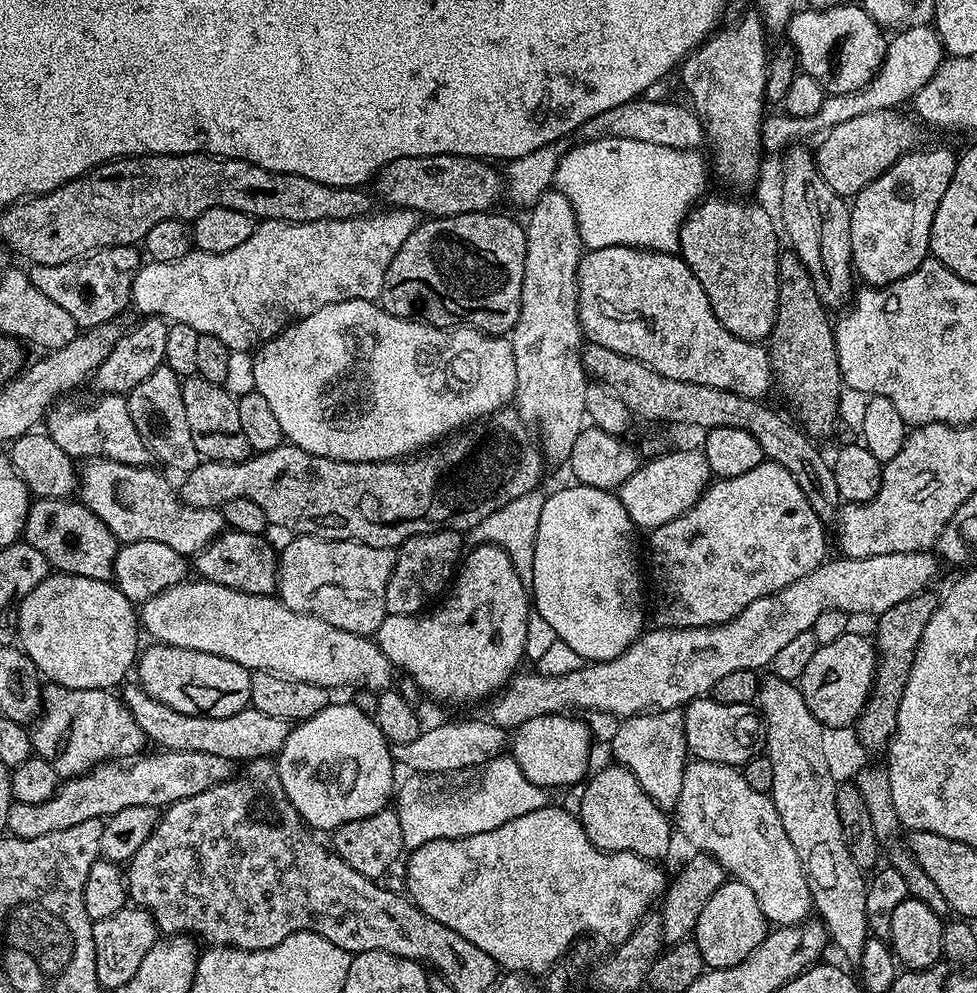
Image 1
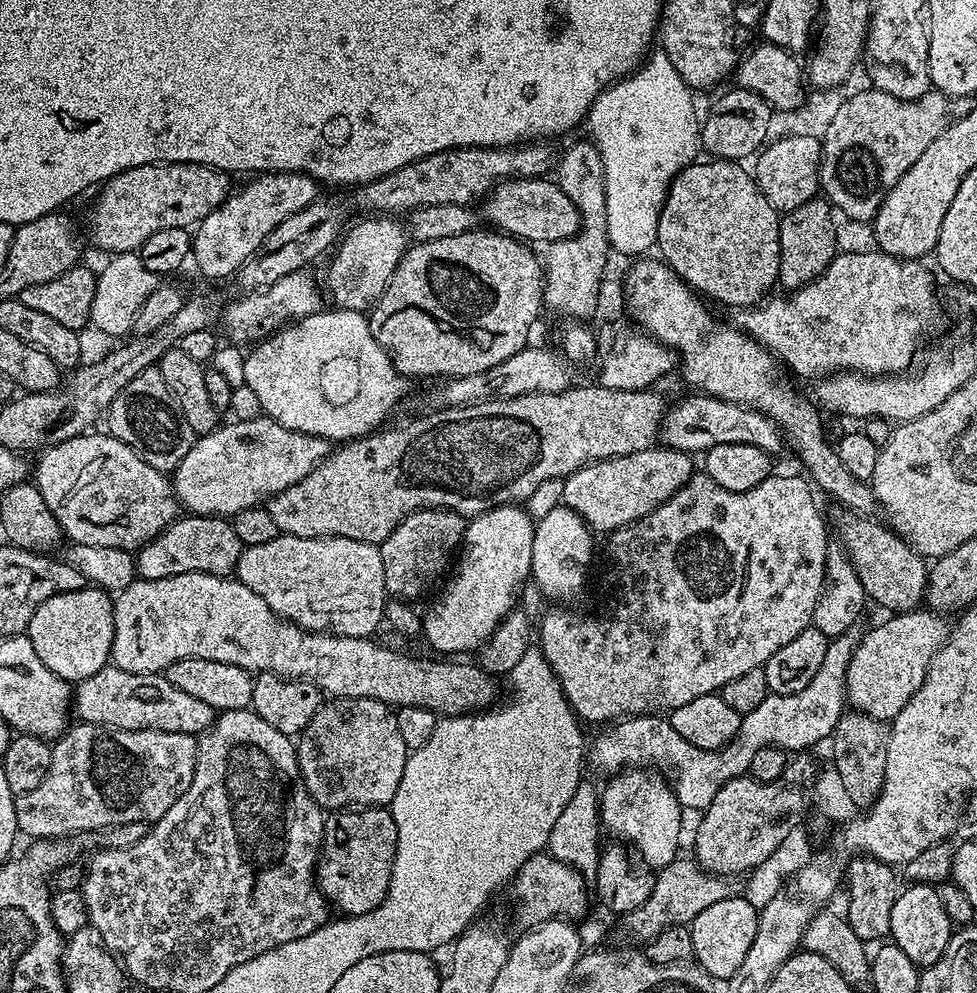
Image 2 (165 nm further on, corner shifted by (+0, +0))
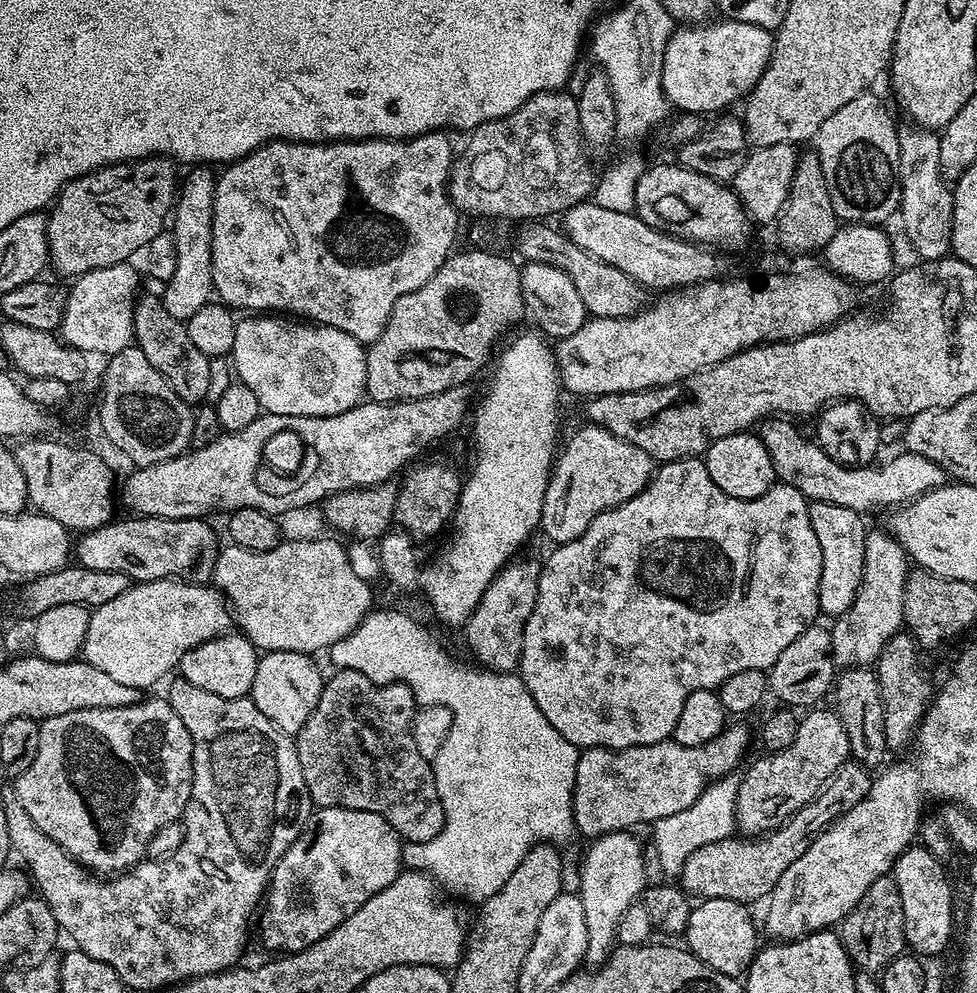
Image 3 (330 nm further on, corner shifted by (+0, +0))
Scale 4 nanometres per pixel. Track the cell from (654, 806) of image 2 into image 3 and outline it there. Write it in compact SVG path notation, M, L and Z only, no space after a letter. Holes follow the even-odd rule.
M625 830L595 837L589 843L592 845L584 856L584 865L580 864L578 868L578 895L581 898L582 910L586 910L588 935L588 949L584 959L592 966L599 966L608 959L609 952L617 943L616 927L622 914L626 914L631 904L637 903L638 897L646 887L644 848L640 845L639 838L632 835L636 834Z

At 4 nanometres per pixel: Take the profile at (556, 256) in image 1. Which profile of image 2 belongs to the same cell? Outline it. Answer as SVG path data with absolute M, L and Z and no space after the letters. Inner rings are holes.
M583 138L577 144L572 144L560 156L560 165L556 168L554 179L561 190L574 202L574 206L580 215L580 230L570 238L559 240L547 245L545 256L542 256L542 271L544 273L543 303L548 304L560 316L564 318L588 318L596 312L600 304L600 279L604 276L604 267L610 257L610 245L608 243L608 231L606 230L606 182L604 181L604 167L602 158L598 154L595 144L591 139Z

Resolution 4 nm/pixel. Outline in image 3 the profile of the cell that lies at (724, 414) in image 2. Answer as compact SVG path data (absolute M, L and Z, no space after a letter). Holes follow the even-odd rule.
M772 418L758 432L770 458L774 462L777 477L783 483L794 486L810 502L830 502L834 506L846 506L861 514L869 514L875 508L895 510L926 494L931 488L940 488L946 482L944 469L930 458L904 450L901 456L875 466L849 466L834 462L820 449L819 443L807 440L787 419Z

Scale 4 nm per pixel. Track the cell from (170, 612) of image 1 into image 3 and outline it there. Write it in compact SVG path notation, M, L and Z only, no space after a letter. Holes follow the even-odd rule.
M145 580L133 583L118 598L106 602L106 606L91 609L86 630L83 659L90 666L98 666L105 674L110 674L114 682L122 682L122 686L134 686L147 690L156 684L168 671L175 669L186 650L194 650L215 636L225 635L233 627L234 617L229 609L228 601L208 584L189 584L187 580Z

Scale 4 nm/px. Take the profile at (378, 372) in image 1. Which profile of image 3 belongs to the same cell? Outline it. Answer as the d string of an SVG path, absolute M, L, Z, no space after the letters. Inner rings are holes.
M248 314L243 318L236 322L230 361L240 375L237 376L239 383L254 390L254 398L258 398L264 412L283 416L333 416L350 410L365 399L366 348L350 334L311 322L277 318L272 314Z

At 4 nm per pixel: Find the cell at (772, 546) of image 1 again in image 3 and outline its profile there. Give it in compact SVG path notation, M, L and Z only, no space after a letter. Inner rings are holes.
M688 456L684 460L663 461L653 471L648 485L638 495L626 502L622 502L616 508L608 508L602 514L598 514L598 518L594 518L594 522L590 522L590 526L586 526L586 530L578 538L574 538L565 544L555 545L551 549L553 552L548 557L543 557L542 560L541 576L538 578L537 602L535 602L533 613L530 614L530 618L525 624L518 667L518 675L524 679L526 690L530 690L534 702L538 702L538 710L542 710L542 714L546 714L546 722L550 722L550 726L554 726L554 730L558 730L558 734L562 734L562 738L566 738L566 742L570 742L574 747L581 750L586 748L610 748L615 750L617 748L633 748L634 746L650 746L654 742L662 742L671 737L674 726L678 726L678 717L682 715L682 702L686 702L686 698L690 698L690 694L707 688L719 689L720 684L726 682L726 678L730 678L730 674L738 674L741 670L771 669L772 664L778 662L778 654L782 654L782 650L786 650L786 646L790 646L790 642L794 642L794 638L798 638L798 634L802 634L807 628L813 627L817 623L816 616L821 615L818 606L818 582L822 578L822 546L818 546L814 526L810 526L809 503L810 501L802 493L794 490L794 486L783 482L773 484L770 490L766 490L766 494L762 494L753 500L734 498L730 494L726 494L718 486L714 486L714 478L710 478L703 459Z

